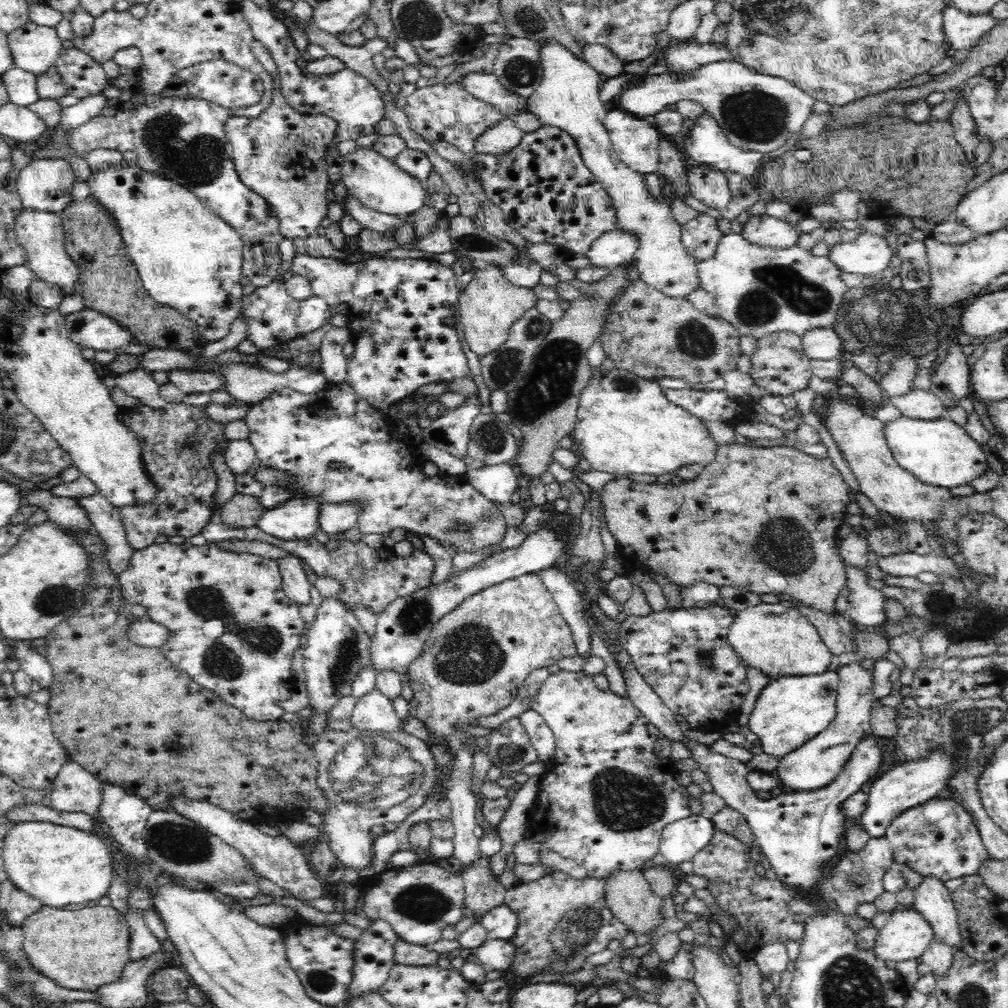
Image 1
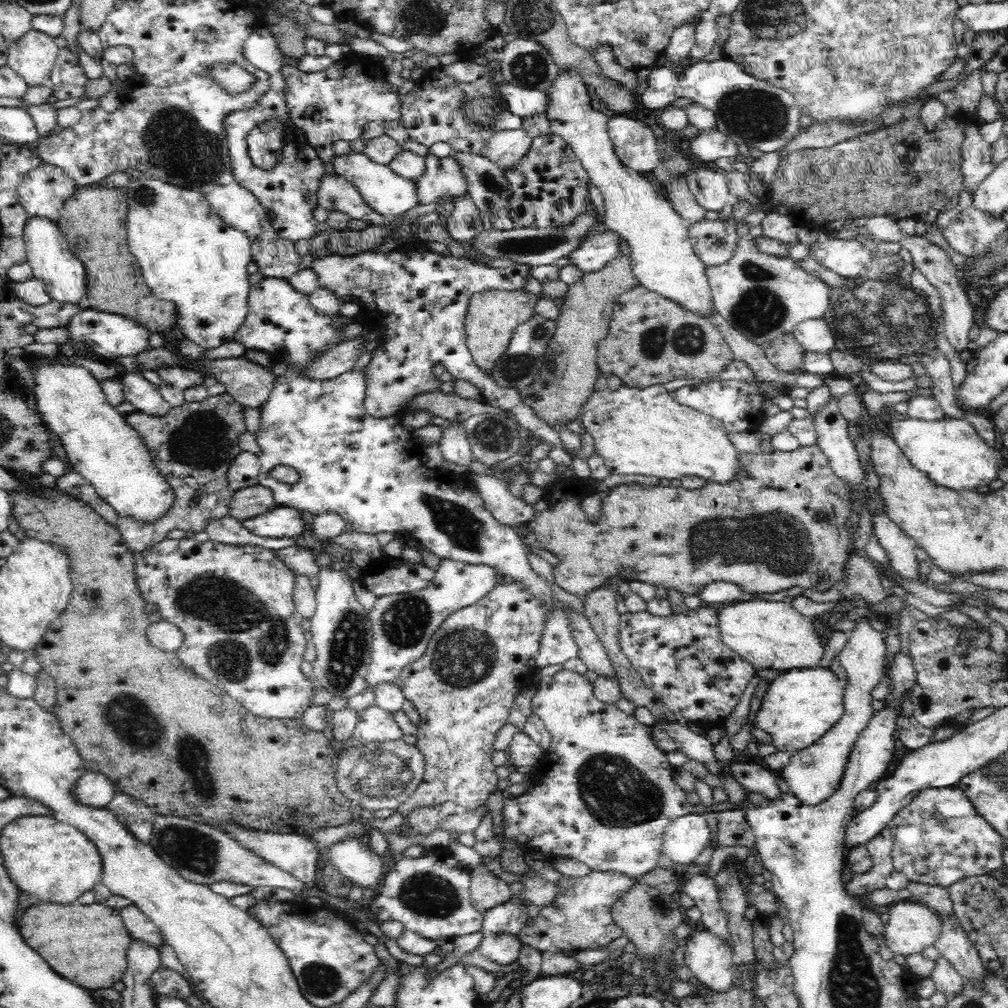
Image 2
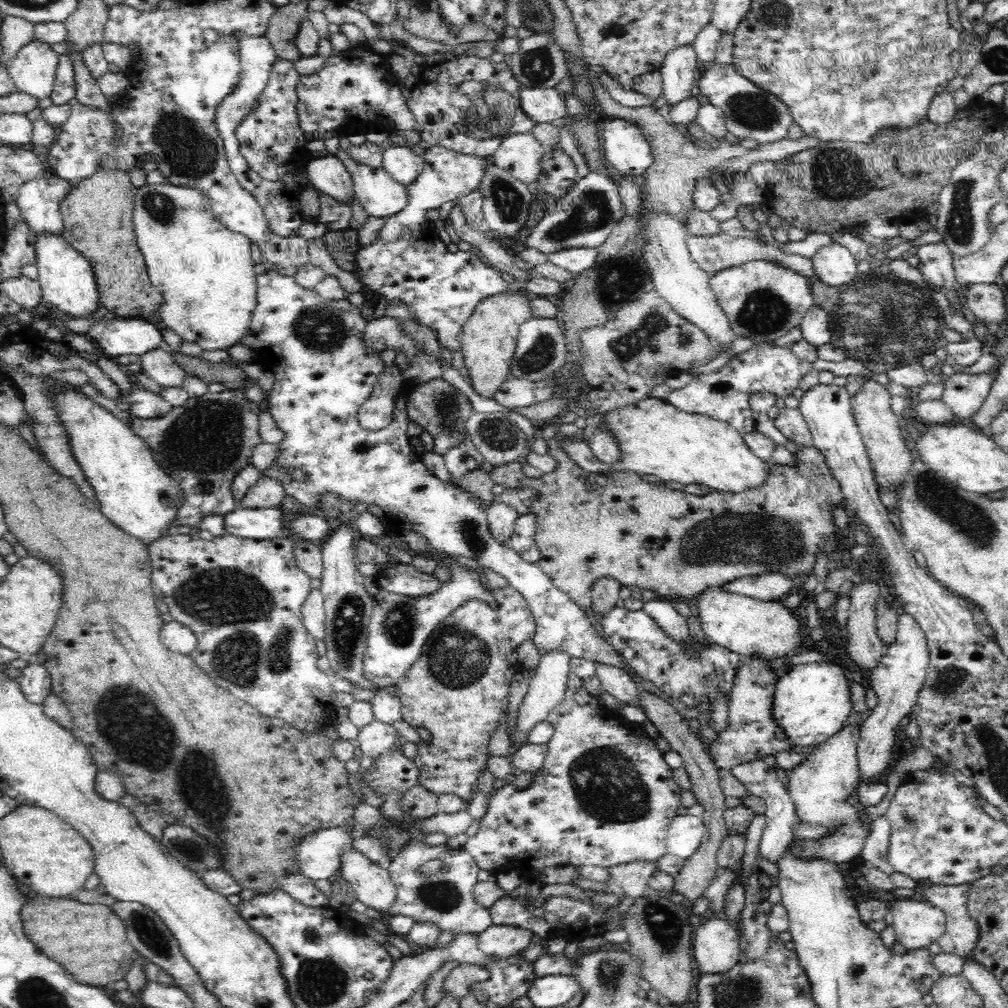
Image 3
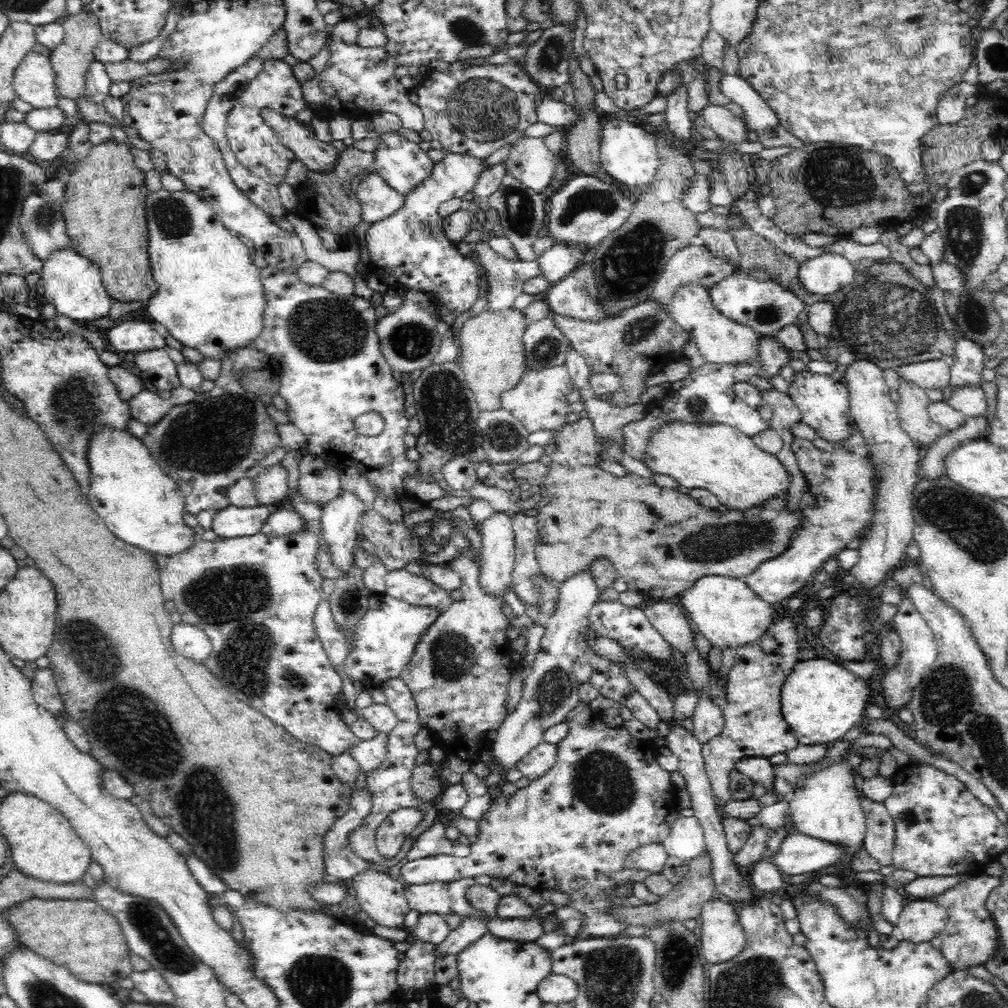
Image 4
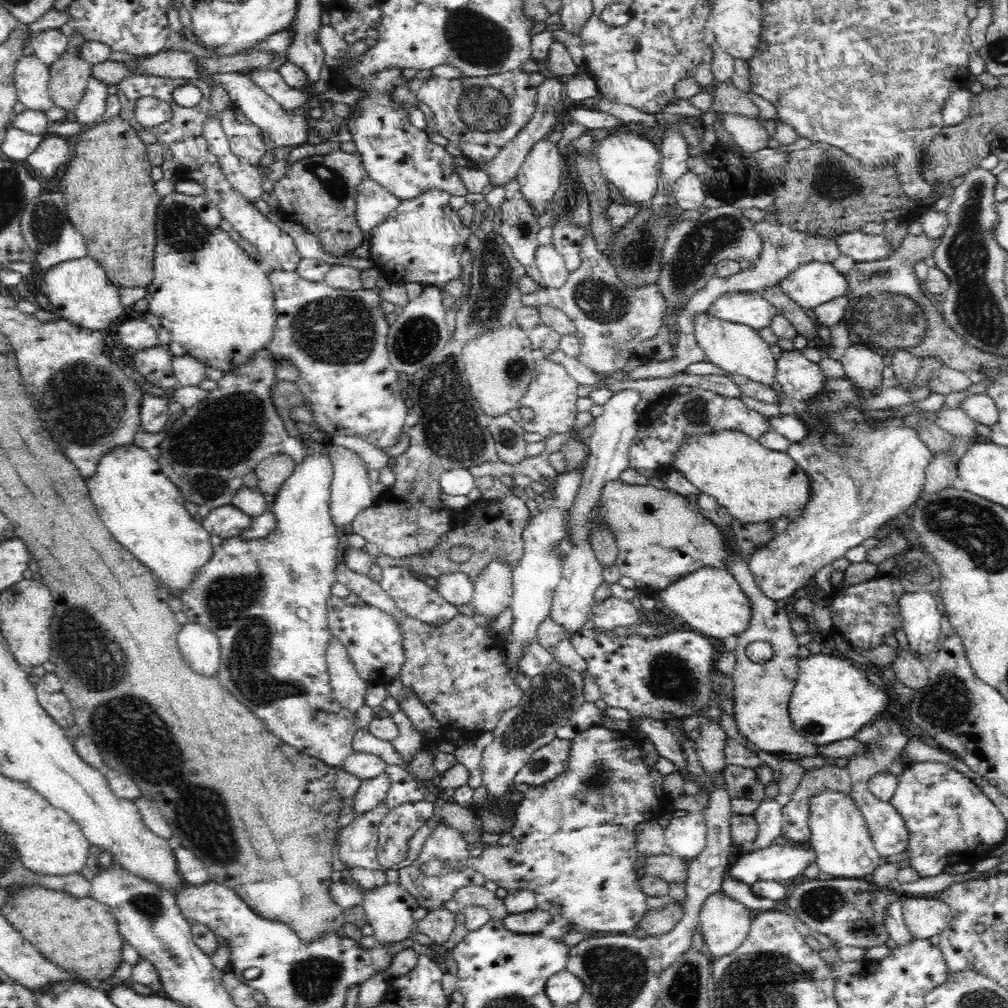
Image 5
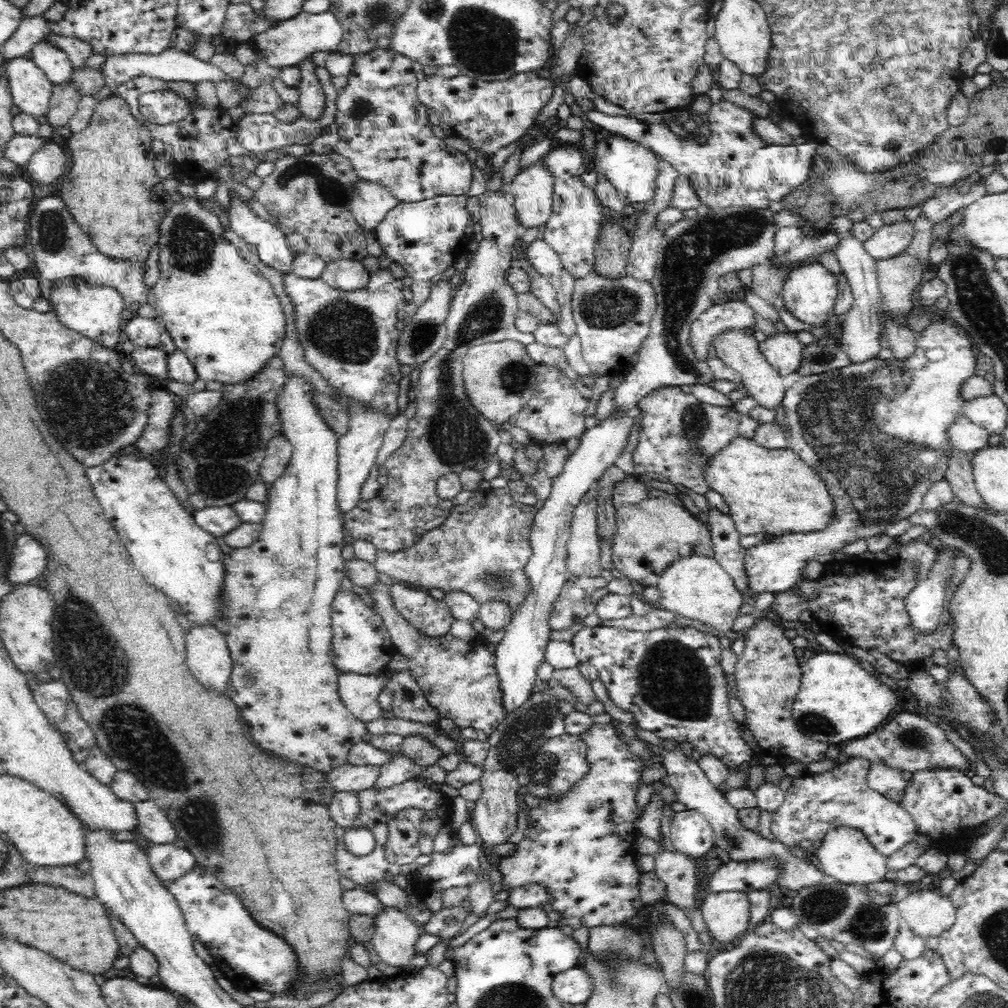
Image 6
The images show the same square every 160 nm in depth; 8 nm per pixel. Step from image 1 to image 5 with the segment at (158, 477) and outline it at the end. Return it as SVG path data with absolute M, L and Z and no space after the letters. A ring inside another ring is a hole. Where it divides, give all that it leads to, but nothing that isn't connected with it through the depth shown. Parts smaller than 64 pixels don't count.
M262 349L254 352L252 358L248 358L246 362L224 372L222 378L217 381L217 390L210 391L196 406L184 408L184 414L177 418L164 440L158 445L155 451L161 472L176 485L186 501L198 506L208 506L211 510L227 506L244 486L243 479L248 472L253 472L256 465L267 456L286 454L296 465L304 460L306 450L301 440L288 434L270 395L272 386L278 379L277 365L278 358L274 353Z

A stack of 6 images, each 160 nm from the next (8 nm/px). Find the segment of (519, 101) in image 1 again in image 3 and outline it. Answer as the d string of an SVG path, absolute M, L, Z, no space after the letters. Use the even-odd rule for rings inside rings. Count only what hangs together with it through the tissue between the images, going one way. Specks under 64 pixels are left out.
M555 88L523 89L520 96L522 110L535 124L559 124L568 116L565 99Z

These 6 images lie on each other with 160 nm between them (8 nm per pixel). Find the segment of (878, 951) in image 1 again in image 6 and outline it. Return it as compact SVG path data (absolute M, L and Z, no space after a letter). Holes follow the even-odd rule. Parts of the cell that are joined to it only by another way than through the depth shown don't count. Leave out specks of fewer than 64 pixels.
M936 887L911 892L898 903L901 920L923 939L940 936L955 922L954 905Z

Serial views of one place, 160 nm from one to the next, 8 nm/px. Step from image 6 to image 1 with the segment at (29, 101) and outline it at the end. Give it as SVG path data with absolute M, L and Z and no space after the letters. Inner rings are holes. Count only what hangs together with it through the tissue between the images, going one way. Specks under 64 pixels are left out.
M32 22L8 35L8 41L14 66L36 77L54 67L64 50L56 29Z

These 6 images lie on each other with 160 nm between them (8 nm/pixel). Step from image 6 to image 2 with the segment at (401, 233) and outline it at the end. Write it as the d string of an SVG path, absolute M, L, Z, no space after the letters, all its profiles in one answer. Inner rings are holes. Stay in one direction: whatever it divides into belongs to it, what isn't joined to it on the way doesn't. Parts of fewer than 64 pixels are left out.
M425 154L424 174L415 180L418 205L432 204L442 200L442 196L462 196L467 192L468 181L464 171L452 154L439 158L434 154ZM412 238L409 243L402 244L394 251L387 253L377 249L362 251L355 256L328 254L328 256L318 256L318 259L311 264L310 268L317 273L320 287L334 292L338 298L346 296L349 300L360 304L361 314L363 314L361 322L366 330L368 328L383 329L380 337L377 338L381 345L372 350L371 361L362 370L366 379L363 405L368 417L373 421L385 421L398 417L400 409L406 406L406 402L410 402L416 394L424 392L424 382L428 380L430 370L440 366L443 370L450 372L454 380L468 380L476 385L483 401L493 406L494 410L502 408L510 412L525 433L530 432L554 447L565 450L562 440L558 437L559 431L546 425L546 421L540 419L534 409L524 404L518 390L500 386L490 374L478 368L465 343L464 322L472 294L482 290L520 290L527 282L528 275L532 275L530 273L532 266L515 263L513 268L492 268L465 256L456 257L451 254L436 253L428 249L426 243Z

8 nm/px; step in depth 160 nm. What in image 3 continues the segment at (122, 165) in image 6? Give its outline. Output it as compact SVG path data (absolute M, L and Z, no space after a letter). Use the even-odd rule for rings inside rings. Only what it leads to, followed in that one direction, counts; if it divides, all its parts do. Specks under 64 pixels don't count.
M98 169L72 187L72 190L60 203L59 211L64 223L62 236L72 248L81 252L90 261L96 276L96 283L98 283L102 312L108 310L113 316L139 317L147 320L152 312L159 310L160 305L164 302L164 297L160 289L152 284L142 251L136 245L136 231L134 231L134 219L132 219L136 192L137 187L130 181L127 170Z

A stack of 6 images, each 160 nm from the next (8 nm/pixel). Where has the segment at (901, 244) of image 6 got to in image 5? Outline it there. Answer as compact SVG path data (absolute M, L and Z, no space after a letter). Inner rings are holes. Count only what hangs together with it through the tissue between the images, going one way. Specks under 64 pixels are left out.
M852 230L834 237L841 254L852 256L857 262L882 260L892 252L892 245L884 235L870 235Z

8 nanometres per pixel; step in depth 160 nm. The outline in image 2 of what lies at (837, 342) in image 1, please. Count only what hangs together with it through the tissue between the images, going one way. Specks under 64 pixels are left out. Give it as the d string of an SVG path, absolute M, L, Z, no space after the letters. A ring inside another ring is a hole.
M823 318L805 320L792 333L805 351L828 354L835 349L834 332Z

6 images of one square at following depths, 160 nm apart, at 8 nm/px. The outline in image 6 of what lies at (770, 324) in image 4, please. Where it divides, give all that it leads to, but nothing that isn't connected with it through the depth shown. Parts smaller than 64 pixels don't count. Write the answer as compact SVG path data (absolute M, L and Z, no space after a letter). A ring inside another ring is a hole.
M740 297L722 304L710 306L706 312L703 312L703 314L691 324L689 345L693 353L697 356L697 359L701 361L707 360L707 352L710 350L710 346L712 346L712 342L716 340L718 334L726 332L726 330L743 330L749 326L754 326L754 316L756 315L758 314L755 314L751 305L741 300Z

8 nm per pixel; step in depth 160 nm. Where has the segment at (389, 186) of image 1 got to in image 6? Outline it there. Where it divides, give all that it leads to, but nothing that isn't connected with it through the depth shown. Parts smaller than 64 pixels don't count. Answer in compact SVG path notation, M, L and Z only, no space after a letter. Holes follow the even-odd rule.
M359 180L351 198L351 213L362 228L375 230L399 200L381 184Z

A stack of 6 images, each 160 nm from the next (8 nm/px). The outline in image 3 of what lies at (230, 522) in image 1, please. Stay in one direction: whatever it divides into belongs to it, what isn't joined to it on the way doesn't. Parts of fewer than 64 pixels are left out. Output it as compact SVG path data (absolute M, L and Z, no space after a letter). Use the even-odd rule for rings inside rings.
M262 474L238 506L242 508L281 508L282 500L286 496L278 480Z

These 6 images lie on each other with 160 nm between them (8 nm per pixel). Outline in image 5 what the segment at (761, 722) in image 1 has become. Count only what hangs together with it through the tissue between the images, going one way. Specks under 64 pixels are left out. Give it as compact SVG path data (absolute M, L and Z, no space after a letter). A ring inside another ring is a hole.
M820 653L799 661L798 680L792 688L788 708L796 732L814 744L825 745L856 736L860 728L879 718L888 708L888 701L888 695L883 689L870 682L862 667L855 662L840 656Z

